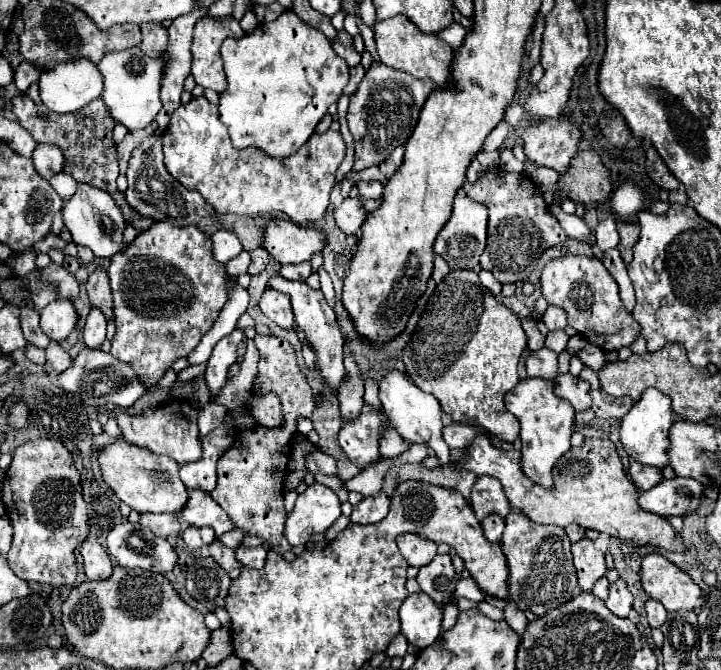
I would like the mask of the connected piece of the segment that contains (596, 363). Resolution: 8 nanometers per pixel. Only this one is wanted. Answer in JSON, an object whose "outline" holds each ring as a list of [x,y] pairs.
{"outline":[[[586,344],[586,348],[578,354],[578,358],[588,366],[588,368],[592,368],[594,372],[600,372],[602,370],[602,366],[606,366],[608,364],[608,360],[606,360],[606,356],[604,356],[604,352],[602,350],[598,350],[598,346],[594,346],[594,344]]]}

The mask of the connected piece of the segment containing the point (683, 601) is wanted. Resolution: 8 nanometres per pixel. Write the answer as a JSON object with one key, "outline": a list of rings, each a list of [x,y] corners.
{"outline":[[[648,554],[642,560],[642,586],[646,594],[654,594],[650,598],[658,598],[668,612],[678,612],[678,610],[694,610],[696,606],[702,606],[702,590],[692,582],[692,578],[678,570],[670,560],[666,560],[660,554]]]}

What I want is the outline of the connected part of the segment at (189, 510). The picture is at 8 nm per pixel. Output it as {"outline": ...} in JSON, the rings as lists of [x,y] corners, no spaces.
{"outline":[[[202,490],[190,492],[190,498],[188,498],[184,510],[180,512],[180,516],[192,526],[212,526],[216,536],[222,536],[224,532],[234,528],[234,524],[230,524],[230,518],[220,508],[220,504],[216,504],[210,498],[210,494],[202,492]]]}

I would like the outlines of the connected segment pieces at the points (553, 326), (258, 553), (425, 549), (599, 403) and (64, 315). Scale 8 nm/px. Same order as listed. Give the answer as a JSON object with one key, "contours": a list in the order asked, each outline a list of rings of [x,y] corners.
{"contours":[[[[548,306],[546,312],[542,314],[542,322],[546,324],[548,330],[564,330],[566,328],[566,312],[558,306]]],[[[240,546],[236,550],[236,558],[240,560],[242,566],[262,568],[264,560],[266,560],[266,552],[268,552],[266,546],[256,546],[256,548],[244,548],[244,546]]],[[[400,534],[396,538],[400,552],[404,554],[404,558],[410,562],[410,566],[422,568],[426,564],[430,564],[436,556],[436,542],[430,542],[428,538],[416,536],[416,534]]],[[[590,390],[590,396],[592,396],[592,410],[596,412],[598,418],[622,420],[634,404],[634,400],[628,398],[628,396],[614,398],[614,396],[608,396],[602,390]]],[[[54,300],[40,312],[40,326],[42,330],[56,342],[68,338],[68,334],[76,328],[78,314],[72,302]]]]}

